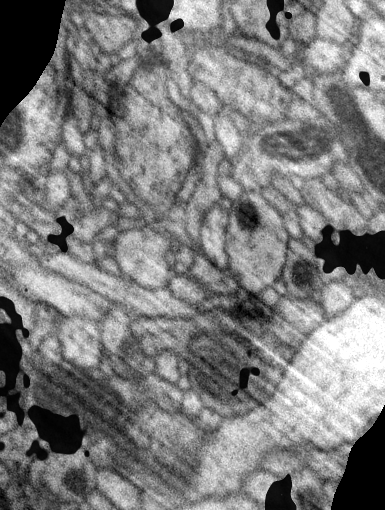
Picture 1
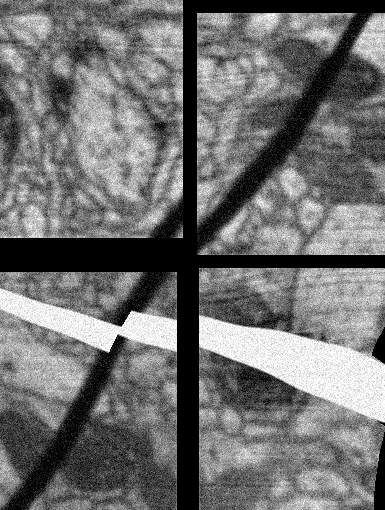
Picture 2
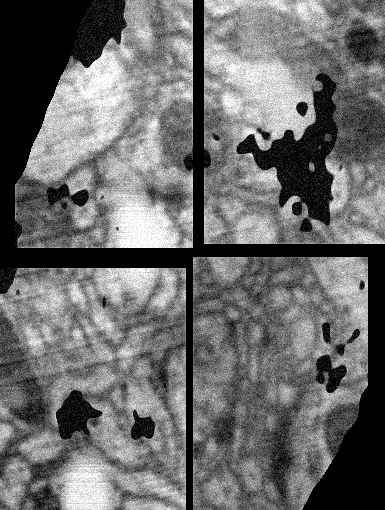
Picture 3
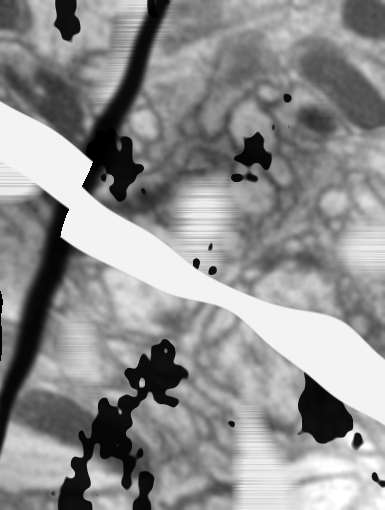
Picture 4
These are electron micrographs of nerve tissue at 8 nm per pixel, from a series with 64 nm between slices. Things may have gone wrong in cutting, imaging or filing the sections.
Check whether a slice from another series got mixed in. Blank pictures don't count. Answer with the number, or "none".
none

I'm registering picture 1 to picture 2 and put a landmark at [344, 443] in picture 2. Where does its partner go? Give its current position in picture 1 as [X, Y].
[288, 451]

